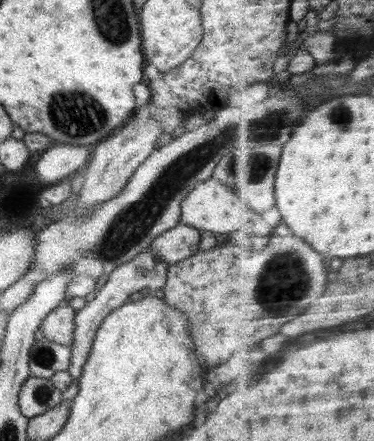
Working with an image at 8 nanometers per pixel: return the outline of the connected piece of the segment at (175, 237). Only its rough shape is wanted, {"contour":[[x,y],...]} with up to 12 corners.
{"contour":[[177,224],[150,249],[168,265],[200,250],[201,232]]}

